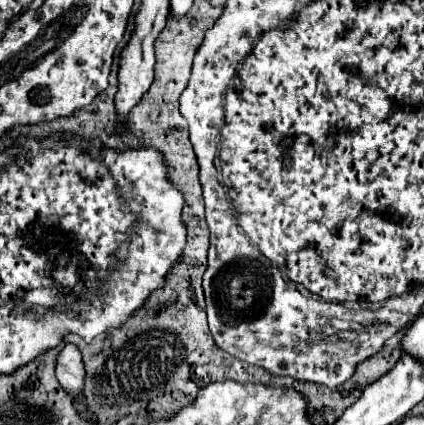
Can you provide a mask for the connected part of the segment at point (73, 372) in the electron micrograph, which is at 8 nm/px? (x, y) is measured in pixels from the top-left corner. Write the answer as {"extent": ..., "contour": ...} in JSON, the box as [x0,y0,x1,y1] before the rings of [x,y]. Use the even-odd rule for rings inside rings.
{"extent":[56,344,84,400],"contour":[[[66,344],[64,350],[60,352],[58,364],[56,364],[56,376],[58,376],[60,384],[76,400],[82,400],[80,390],[84,386],[84,366],[82,366],[82,360],[80,360],[80,352],[72,344]]]}

